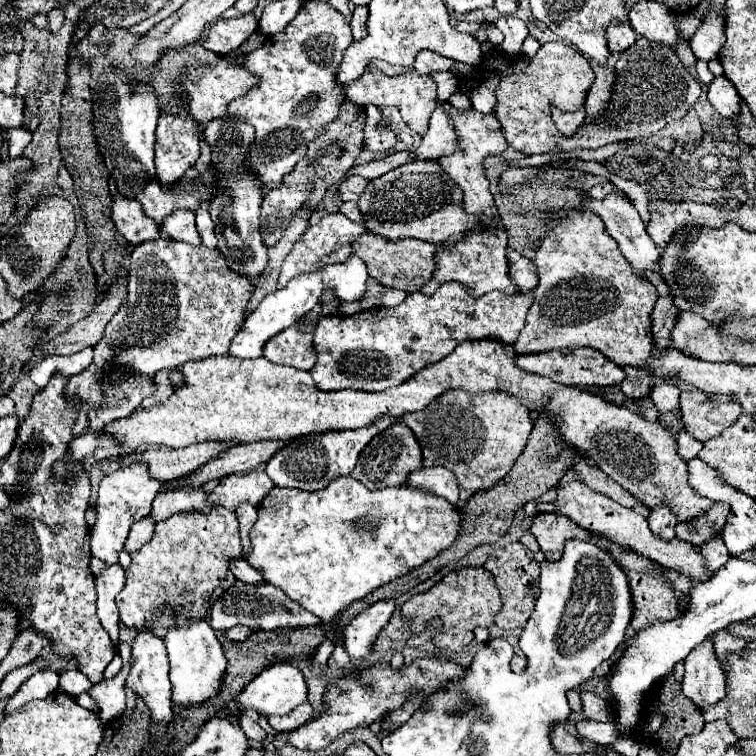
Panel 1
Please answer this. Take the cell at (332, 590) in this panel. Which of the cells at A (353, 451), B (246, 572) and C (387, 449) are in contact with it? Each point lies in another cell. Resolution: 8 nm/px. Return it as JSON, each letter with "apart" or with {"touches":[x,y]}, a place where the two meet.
{"A":{"touches":[310,490]},"B":{"touches":[254,568]},"C":{"touches":[377,489]}}

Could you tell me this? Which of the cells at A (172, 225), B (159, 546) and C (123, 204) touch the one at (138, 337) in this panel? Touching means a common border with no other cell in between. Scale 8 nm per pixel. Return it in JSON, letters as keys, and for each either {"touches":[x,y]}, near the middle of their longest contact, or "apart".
{"A":{"touches":[185,241]},"B":"apart","C":{"touches":[147,240]}}

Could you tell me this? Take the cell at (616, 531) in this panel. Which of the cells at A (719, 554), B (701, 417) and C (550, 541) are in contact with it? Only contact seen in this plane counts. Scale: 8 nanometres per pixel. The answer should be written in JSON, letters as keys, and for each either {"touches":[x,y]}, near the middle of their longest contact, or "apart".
{"A":{"touches":[703,561]},"B":"apart","C":{"touches":[575,522]}}

